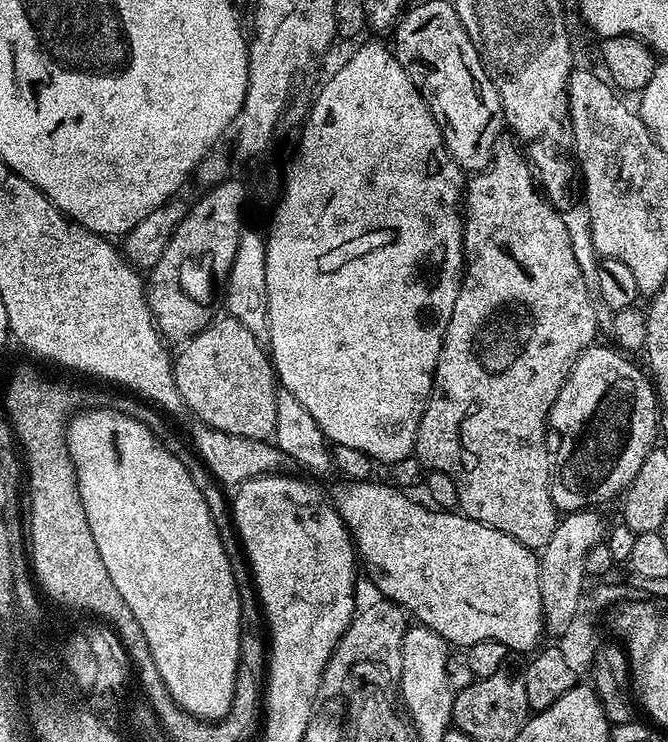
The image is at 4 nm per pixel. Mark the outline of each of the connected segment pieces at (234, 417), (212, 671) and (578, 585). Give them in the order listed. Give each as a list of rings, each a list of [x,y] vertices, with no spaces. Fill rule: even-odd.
[[[221,315],[221,320],[213,319],[211,323],[205,325],[203,329],[183,345],[184,348],[180,352],[180,357],[175,357],[172,365],[172,373],[174,374],[174,382],[178,386],[178,394],[184,399],[184,408],[192,411],[197,416],[201,425],[213,428],[214,430],[222,430],[226,434],[234,434],[242,438],[258,438],[259,440],[268,440],[272,436],[274,430],[274,406],[276,405],[276,389],[278,381],[272,366],[269,353],[266,351],[265,345],[261,341],[254,338],[254,334],[250,334],[250,330],[246,330],[246,326],[242,326],[242,322],[238,322],[230,315]]]
[[[80,410],[76,424],[72,424],[72,433],[68,441],[69,457],[76,471],[77,486],[86,510],[86,522],[90,522],[90,534],[94,534],[94,546],[98,546],[98,554],[102,554],[102,562],[110,574],[110,582],[118,586],[118,592],[130,606],[131,614],[138,618],[138,626],[149,643],[152,664],[155,665],[164,683],[164,689],[172,696],[176,707],[183,708],[187,715],[201,722],[219,722],[232,709],[232,699],[236,689],[236,674],[240,671],[240,599],[234,574],[230,570],[230,558],[226,558],[226,550],[222,546],[222,538],[218,534],[218,526],[210,514],[210,506],[206,506],[206,498],[198,486],[194,486],[194,478],[190,478],[188,467],[156,437],[142,422],[130,415],[115,410]]]
[[[596,510],[567,513],[557,523],[550,542],[539,553],[538,594],[542,594],[544,631],[549,637],[564,636],[567,632],[569,635],[575,625],[578,602],[586,587],[586,554],[590,554],[592,547],[601,543],[606,536],[604,520],[598,513]]]

